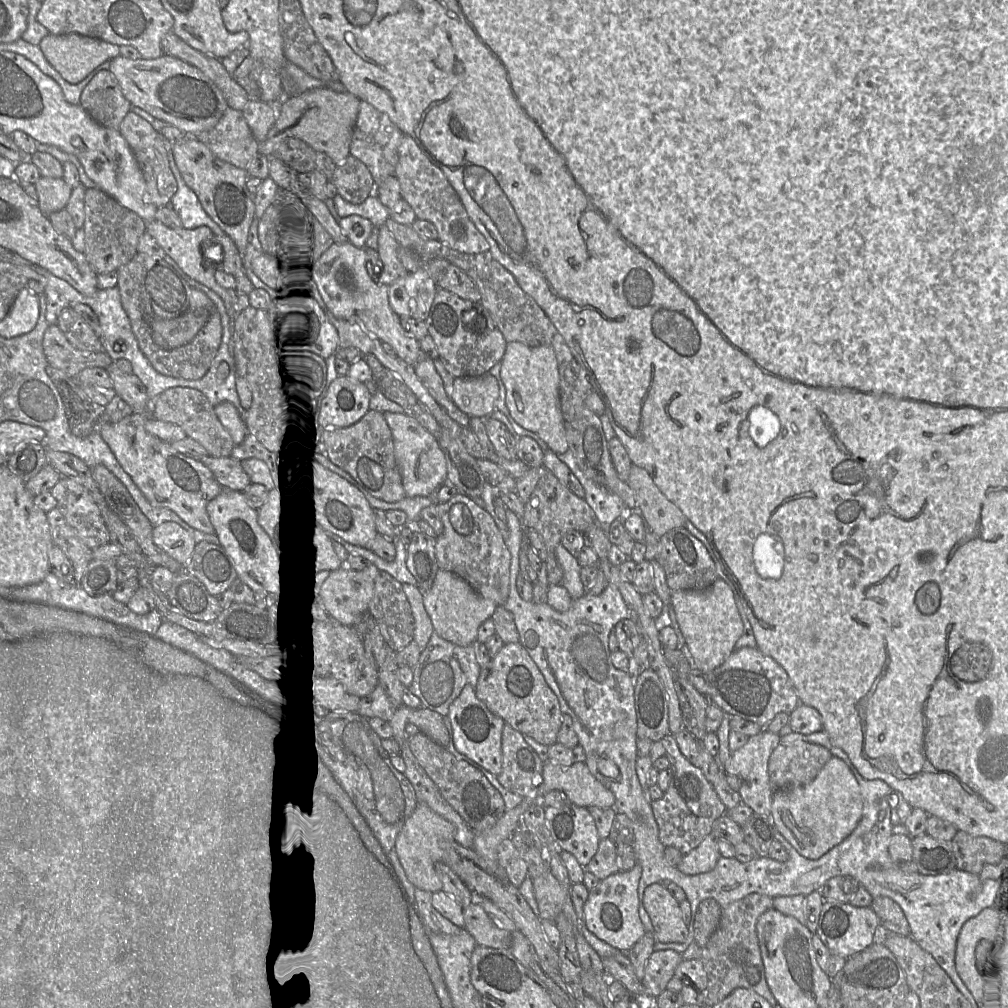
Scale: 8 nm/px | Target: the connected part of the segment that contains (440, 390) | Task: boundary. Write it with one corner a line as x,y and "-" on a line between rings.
421,351
421,356
413,365
414,371
422,385
447,415
462,427
469,427
470,416
463,413
448,397
443,381
437,373
434,362

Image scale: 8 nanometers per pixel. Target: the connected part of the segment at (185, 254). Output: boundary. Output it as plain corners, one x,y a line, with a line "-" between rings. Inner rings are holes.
155,220
146,223
146,232
149,233
157,241
157,243
165,251
165,254
169,256
171,259
173,259
173,261
184,272
185,275
203,284
204,286
213,290
220,296
225,305
225,309
229,315
229,321
231,325
231,337
233,337
232,323
235,323
237,313
234,311
234,308
231,305
229,290
223,288
217,283
215,279
216,268
214,264
211,263
209,257
209,253
213,253
218,250
222,254
223,253
222,247
220,244
217,243
207,243
206,246
204,247
204,250
202,250
203,243
206,241
211,241
214,238
214,234
211,231
211,229
209,229
206,226
200,226
194,229
184,229
184,228
171,229

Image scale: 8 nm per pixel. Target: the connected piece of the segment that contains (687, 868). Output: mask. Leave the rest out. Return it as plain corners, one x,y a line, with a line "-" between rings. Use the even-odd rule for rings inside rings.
709,834
698,847
683,855
676,867
687,875
706,873
715,868
720,857
717,839

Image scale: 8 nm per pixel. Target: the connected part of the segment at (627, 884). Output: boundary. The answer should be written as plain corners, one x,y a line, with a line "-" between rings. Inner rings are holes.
637,863
631,870
618,871
601,880
589,891
583,906
583,920
586,928
604,943
627,952
645,935
645,928
639,916
642,902
638,895
642,868

